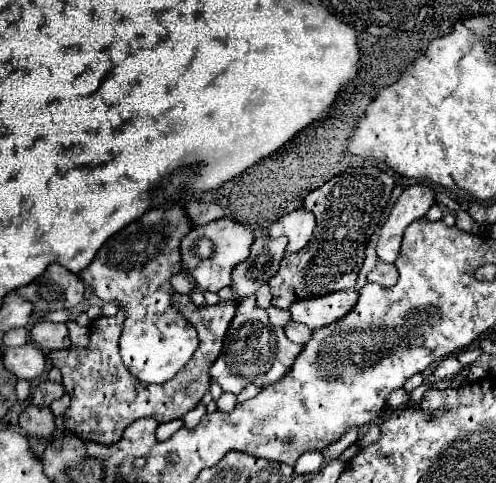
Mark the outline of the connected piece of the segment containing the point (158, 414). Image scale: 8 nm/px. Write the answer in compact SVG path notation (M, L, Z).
M173 295L177 301L179 311L195 325L199 333L199 349L191 357L191 361L177 373L171 381L163 385L145 385L137 381L123 365L119 357L119 335L123 329L123 311L119 311L115 317L101 317L91 327L91 343L87 349L63 349L49 353L51 363L63 373L63 387L65 393L71 397L71 405L65 411L65 427L73 431L77 437L93 439L105 445L117 443L125 431L127 425L141 417L153 417L159 423L181 419L189 409L193 409L201 397L209 391L211 375L209 369L215 363L215 359L221 353L225 333L235 317L237 301L227 299L219 301L217 305L199 309L191 303L187 295Z

